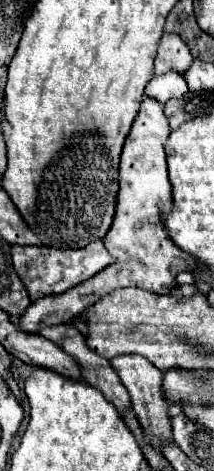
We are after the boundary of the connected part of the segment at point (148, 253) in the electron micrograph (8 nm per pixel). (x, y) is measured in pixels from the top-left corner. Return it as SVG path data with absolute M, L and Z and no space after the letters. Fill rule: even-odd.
M144 97L140 113L134 119L134 125L126 137L122 157L120 157L120 191L114 221L104 235L104 245L114 257L110 267L104 267L86 283L72 287L70 291L54 297L42 297L34 301L20 319L20 329L26 333L38 333L46 325L70 323L72 317L84 313L96 299L122 289L122 287L140 287L158 295L170 293L176 285L176 275L180 271L194 273L198 269L198 259L186 251L180 251L176 243L170 239L164 217L172 211L172 185L166 169L166 153L164 143L170 135L170 125L164 115L164 105L156 99Z

